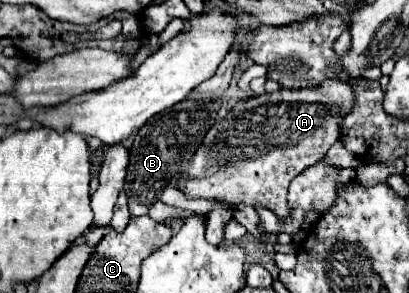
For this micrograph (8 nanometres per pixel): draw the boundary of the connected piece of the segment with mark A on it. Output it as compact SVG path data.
M328 79L314 89L278 89L270 95L262 93L238 101L224 119L210 127L190 167L180 173L178 189L188 199L210 199L228 207L240 203L252 207L260 205L278 217L288 217L290 207L286 193L290 181L318 163L340 139L338 123L352 107L352 87L338 79Z

